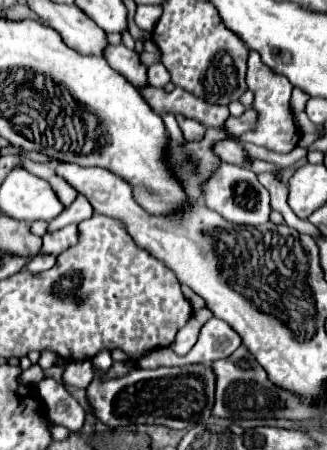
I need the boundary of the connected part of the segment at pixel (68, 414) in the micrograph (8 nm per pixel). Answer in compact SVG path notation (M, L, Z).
M44 378L38 384L38 394L48 410L48 416L56 422L66 426L72 432L80 432L84 426L86 412L84 408L70 396L64 384L56 382L54 378Z

